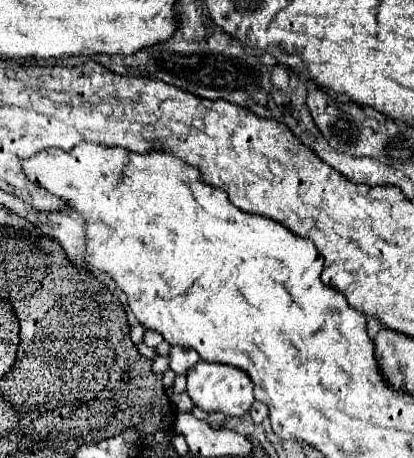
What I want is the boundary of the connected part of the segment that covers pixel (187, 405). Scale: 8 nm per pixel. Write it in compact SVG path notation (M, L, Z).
M186 393L174 395L174 397L172 397L172 403L174 403L174 407L176 407L178 413L188 413L188 411L192 411L192 407L194 407L192 399L190 399Z

